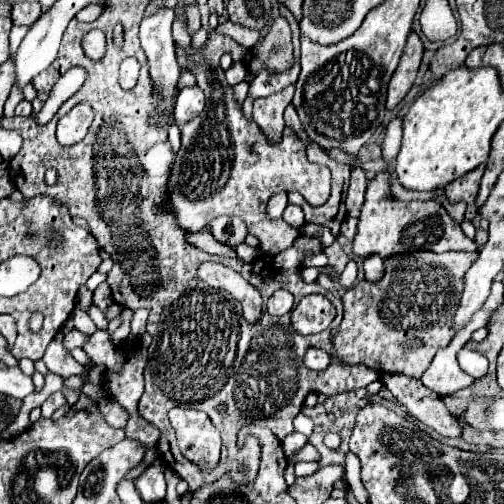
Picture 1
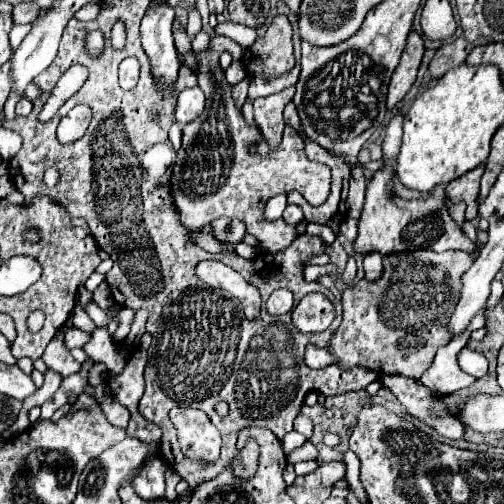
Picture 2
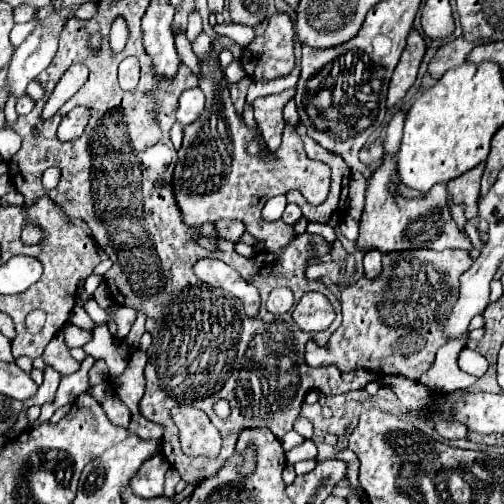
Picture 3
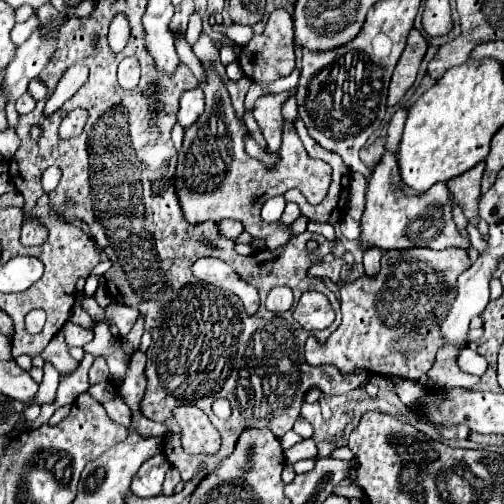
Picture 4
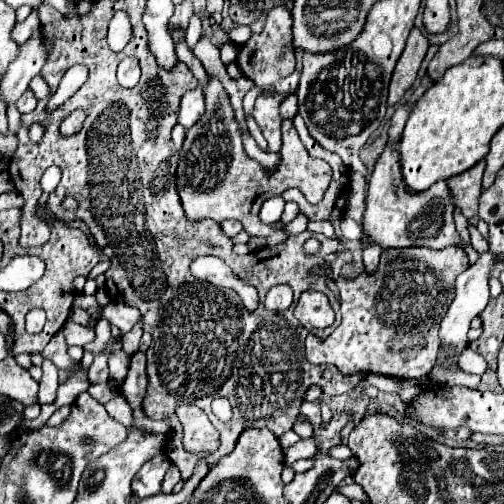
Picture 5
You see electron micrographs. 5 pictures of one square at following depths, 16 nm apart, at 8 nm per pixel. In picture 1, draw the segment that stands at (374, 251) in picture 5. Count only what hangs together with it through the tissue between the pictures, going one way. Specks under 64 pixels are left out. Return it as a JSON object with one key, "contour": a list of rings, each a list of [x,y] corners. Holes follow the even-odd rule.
{"contour":[[[370,254],[364,258],[364,272],[366,272],[366,278],[370,282],[374,280],[380,280],[380,274],[384,274],[384,264],[382,264],[382,258],[378,254]]]}

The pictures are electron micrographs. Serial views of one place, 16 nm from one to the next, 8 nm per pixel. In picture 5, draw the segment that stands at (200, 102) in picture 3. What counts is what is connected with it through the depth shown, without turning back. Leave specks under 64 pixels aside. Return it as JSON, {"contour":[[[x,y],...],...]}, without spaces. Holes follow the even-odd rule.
{"contour":[[[200,88],[190,90],[182,96],[180,102],[180,110],[178,110],[178,122],[184,128],[192,128],[192,124],[196,124],[196,120],[200,120],[200,116],[204,114],[204,94]]]}

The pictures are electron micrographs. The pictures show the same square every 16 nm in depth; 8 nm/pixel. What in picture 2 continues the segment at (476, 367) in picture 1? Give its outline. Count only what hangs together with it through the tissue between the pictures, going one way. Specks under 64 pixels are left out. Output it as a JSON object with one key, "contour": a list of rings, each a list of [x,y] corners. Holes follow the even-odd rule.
{"contour":[[[462,348],[462,350],[460,350],[460,354],[458,354],[458,364],[460,364],[460,368],[462,368],[464,372],[468,372],[468,374],[472,374],[472,376],[476,376],[476,378],[484,376],[486,370],[488,370],[488,360],[486,360],[482,354],[478,354],[478,352],[470,350],[470,348]]]}

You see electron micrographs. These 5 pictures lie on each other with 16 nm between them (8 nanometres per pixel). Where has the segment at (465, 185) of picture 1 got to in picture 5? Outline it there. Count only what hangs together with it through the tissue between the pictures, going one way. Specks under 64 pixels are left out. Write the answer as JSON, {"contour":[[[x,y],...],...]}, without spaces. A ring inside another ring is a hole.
{"contour":[[[480,160],[476,168],[464,172],[464,176],[452,176],[452,180],[448,180],[454,202],[468,220],[472,220],[478,214],[478,198],[482,194],[482,172],[484,160]]]}

